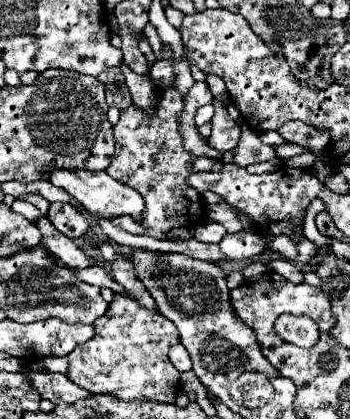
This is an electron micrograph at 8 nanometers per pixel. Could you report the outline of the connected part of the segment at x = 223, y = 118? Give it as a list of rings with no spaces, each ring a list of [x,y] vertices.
[[[218,97],[212,99],[214,105],[214,117],[212,117],[212,133],[208,137],[208,145],[220,153],[232,151],[238,145],[240,139],[240,127],[238,123],[228,115],[226,103]]]

